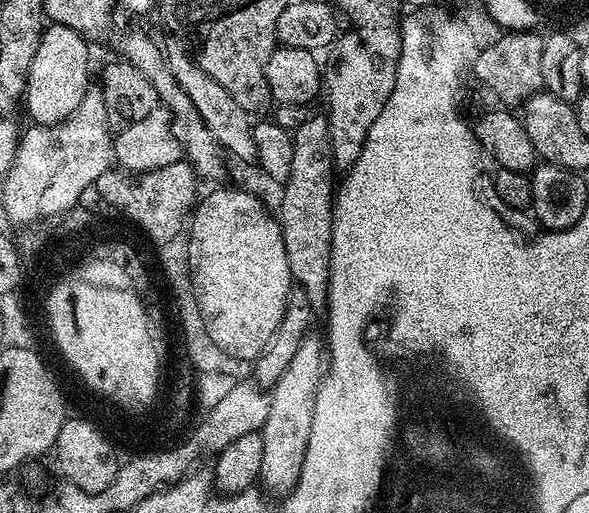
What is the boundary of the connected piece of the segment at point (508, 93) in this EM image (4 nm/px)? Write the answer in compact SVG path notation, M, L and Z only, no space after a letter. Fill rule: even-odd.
M506 31L491 45L477 50L472 62L472 73L490 93L499 97L506 107L518 107L543 88L540 75L540 55L544 55L544 37L538 31ZM518 105L518 106L514 106Z

